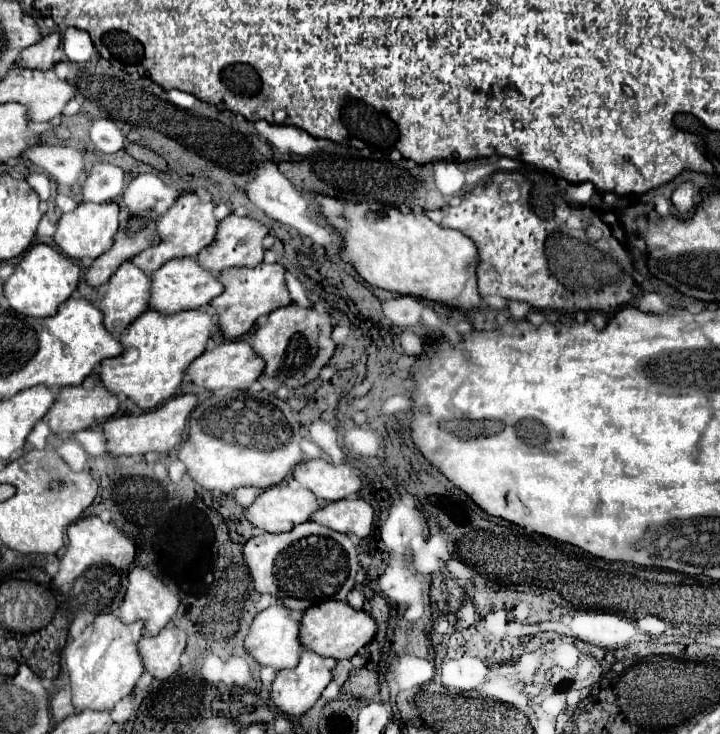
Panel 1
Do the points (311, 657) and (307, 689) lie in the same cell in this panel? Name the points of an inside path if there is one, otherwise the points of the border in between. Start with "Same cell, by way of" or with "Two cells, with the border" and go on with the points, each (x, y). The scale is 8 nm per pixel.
Same cell, by way of (306, 668), (311, 688)

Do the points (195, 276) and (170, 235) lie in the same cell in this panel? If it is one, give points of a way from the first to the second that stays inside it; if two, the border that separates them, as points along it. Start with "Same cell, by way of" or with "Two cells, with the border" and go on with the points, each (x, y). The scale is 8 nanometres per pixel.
Two cells, with the border (149, 276), (153, 272), (155, 272), (155, 270), (161, 268), (163, 264), (166, 264), (169, 260), (186, 257), (196, 259)

